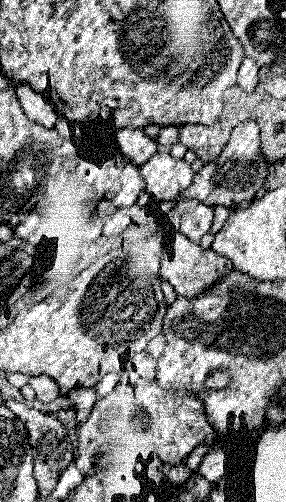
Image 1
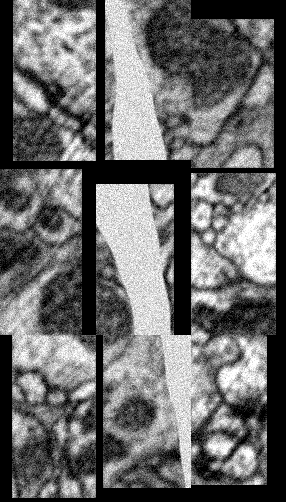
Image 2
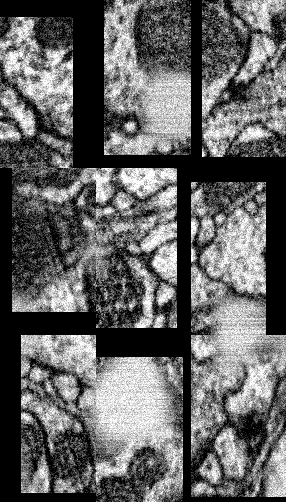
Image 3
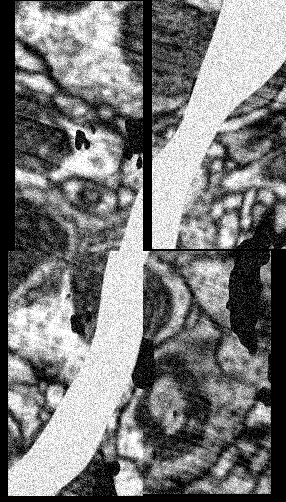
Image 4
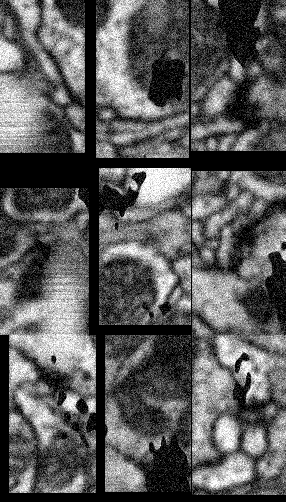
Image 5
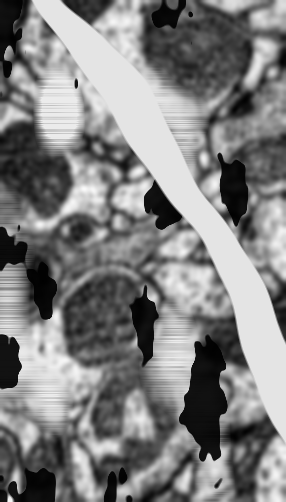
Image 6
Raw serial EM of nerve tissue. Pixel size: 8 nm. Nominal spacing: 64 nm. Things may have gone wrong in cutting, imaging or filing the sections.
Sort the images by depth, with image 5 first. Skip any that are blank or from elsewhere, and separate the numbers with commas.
5, 4, 6, 3, 2, 1

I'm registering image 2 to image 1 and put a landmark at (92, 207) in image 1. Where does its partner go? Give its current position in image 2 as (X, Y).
(53, 212)

